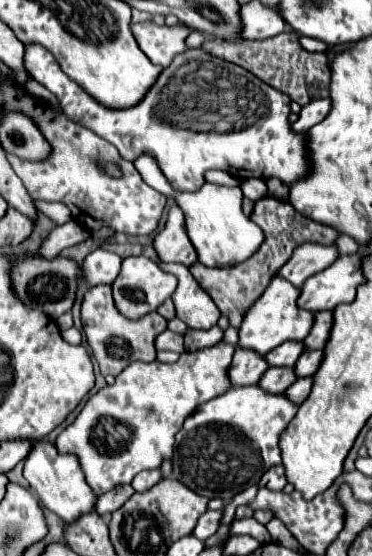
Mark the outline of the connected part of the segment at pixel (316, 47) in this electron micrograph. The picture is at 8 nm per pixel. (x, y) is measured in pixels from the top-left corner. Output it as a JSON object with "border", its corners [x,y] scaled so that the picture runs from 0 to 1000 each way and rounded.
{"border":[[[809,67],[804,74],[809,74],[815,88],[825,88],[825,92],[836,92],[836,95],[863,95],[863,92],[879,92],[879,88],[884,88],[879,77],[852,74],[852,70],[836,70],[836,67]]]}

